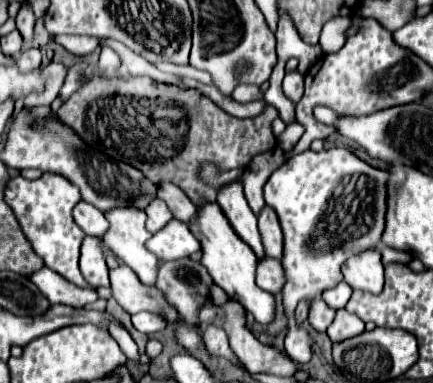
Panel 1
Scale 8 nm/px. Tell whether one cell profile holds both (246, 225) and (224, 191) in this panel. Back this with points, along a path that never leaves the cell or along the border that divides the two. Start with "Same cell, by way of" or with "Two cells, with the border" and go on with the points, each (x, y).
Same cell, by way of (246, 218)

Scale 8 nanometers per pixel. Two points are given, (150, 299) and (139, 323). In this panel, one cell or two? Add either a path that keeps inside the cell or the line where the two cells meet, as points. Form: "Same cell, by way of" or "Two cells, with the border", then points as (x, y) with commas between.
Two cells, with the border (132, 315), (137, 314), (138, 312), (151, 312), (165, 317), (167, 323)

